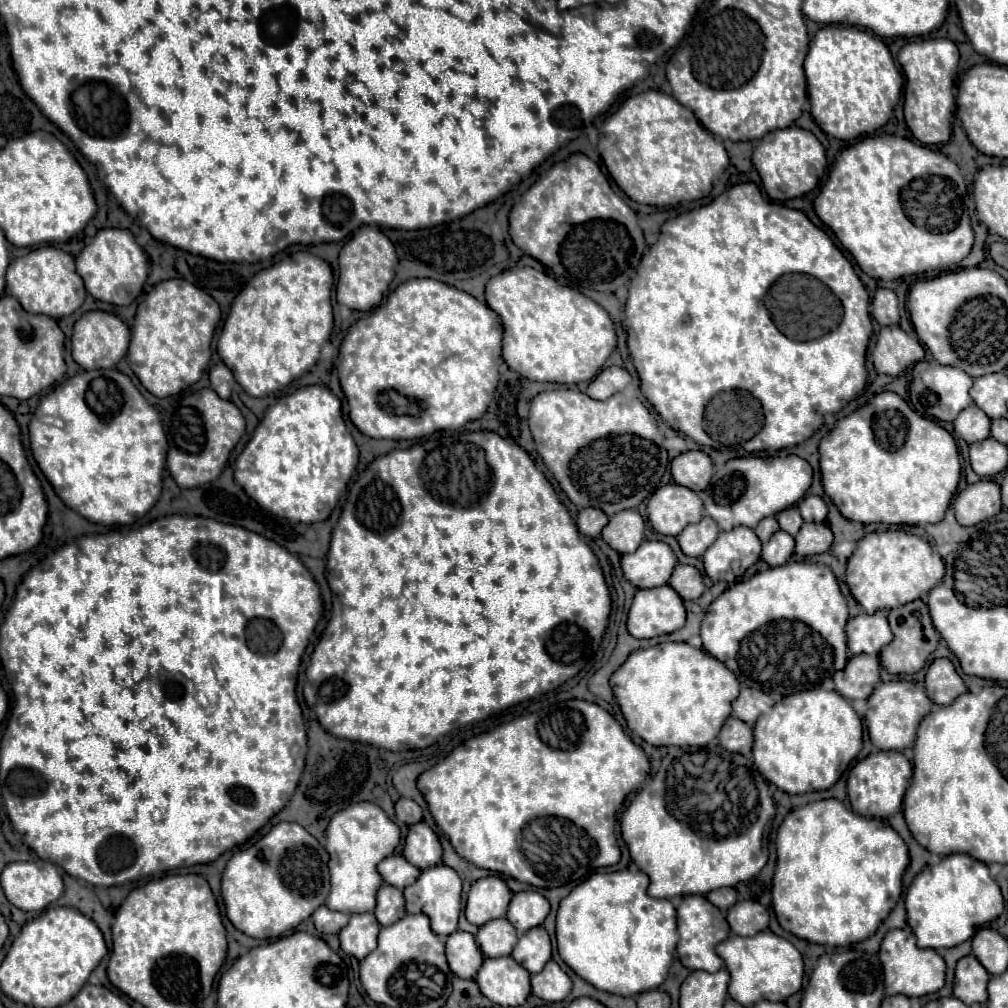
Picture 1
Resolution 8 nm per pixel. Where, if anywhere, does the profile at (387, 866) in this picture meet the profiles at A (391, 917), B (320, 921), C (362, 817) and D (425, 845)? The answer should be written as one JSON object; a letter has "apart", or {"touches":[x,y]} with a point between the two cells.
{"A":{"touches":[392,886]},"B":"apart","C":{"touches":[377,865]},"D":{"touches":[411,862]}}

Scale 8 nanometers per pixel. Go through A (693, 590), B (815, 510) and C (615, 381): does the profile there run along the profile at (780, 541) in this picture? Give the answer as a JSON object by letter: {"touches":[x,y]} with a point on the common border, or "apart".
{"A":"apart","B":"apart","C":"apart"}

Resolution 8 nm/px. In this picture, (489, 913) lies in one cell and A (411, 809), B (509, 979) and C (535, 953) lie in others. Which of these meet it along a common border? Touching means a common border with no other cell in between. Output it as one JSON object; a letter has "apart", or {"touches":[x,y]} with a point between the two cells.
{"A":"apart","B":"apart","C":"apart"}

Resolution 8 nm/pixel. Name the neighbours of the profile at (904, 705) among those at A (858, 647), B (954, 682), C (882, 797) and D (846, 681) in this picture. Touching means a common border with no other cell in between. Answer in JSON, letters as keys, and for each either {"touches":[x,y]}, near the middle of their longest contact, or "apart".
{"A":"apart","B":{"touches":[927,695]},"C":{"touches":[891,749]},"D":{"touches":[873,689]}}

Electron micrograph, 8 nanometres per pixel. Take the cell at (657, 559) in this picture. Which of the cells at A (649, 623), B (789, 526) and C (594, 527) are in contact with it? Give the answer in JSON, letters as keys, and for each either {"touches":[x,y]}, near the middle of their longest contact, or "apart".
{"A":{"touches":[653,587]},"B":"apart","C":"apart"}

